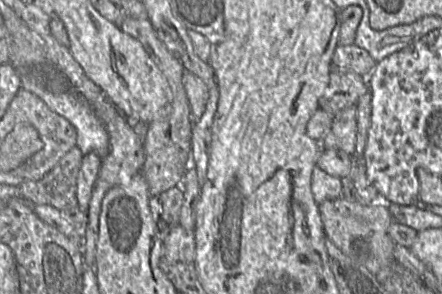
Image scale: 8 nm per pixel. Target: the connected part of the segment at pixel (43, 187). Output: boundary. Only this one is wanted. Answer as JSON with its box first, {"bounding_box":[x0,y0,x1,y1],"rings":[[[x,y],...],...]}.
{"bounding_box":[18,145,83,211],"rings":[[[75,145],[40,180],[26,181],[18,188],[32,205],[51,205],[59,211],[78,207],[77,177],[83,153]]]}

